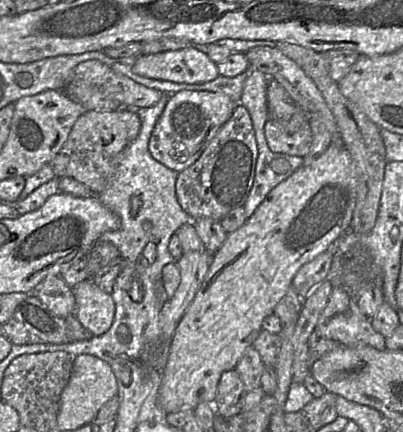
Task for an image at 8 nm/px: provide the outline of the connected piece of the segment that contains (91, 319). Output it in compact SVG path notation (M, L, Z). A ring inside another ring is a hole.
M88 278L74 288L75 316L94 337L106 333L113 324L115 302L111 294Z

